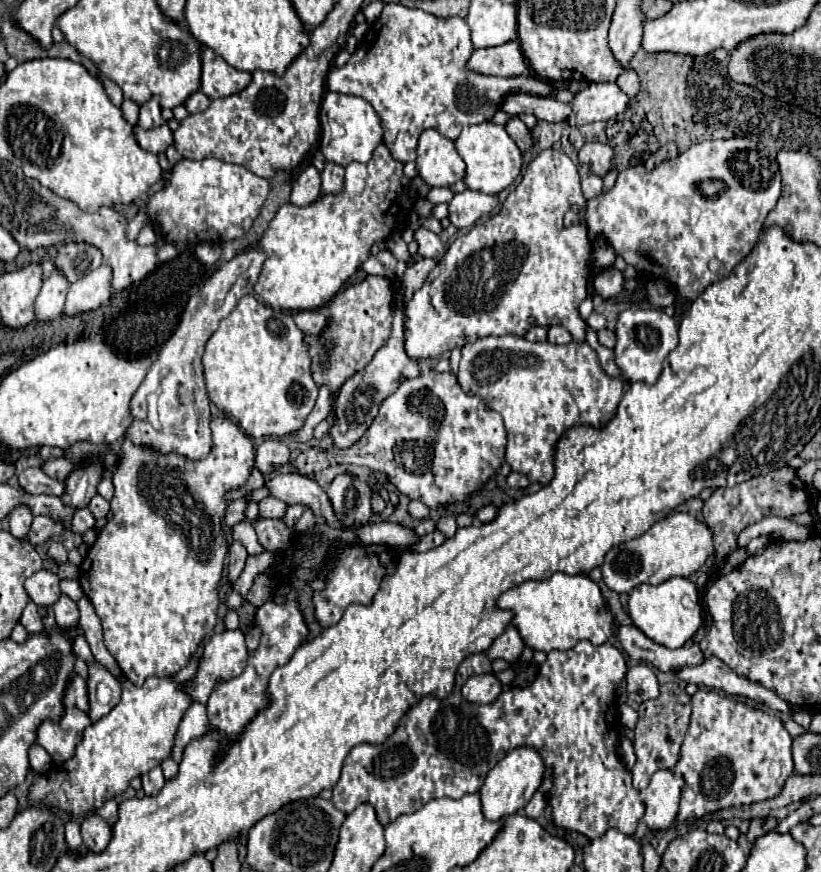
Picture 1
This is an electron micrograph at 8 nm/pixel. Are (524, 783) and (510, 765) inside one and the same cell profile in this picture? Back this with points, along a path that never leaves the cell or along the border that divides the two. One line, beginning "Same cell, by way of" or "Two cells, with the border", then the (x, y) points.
Same cell, by way of (522, 783)

